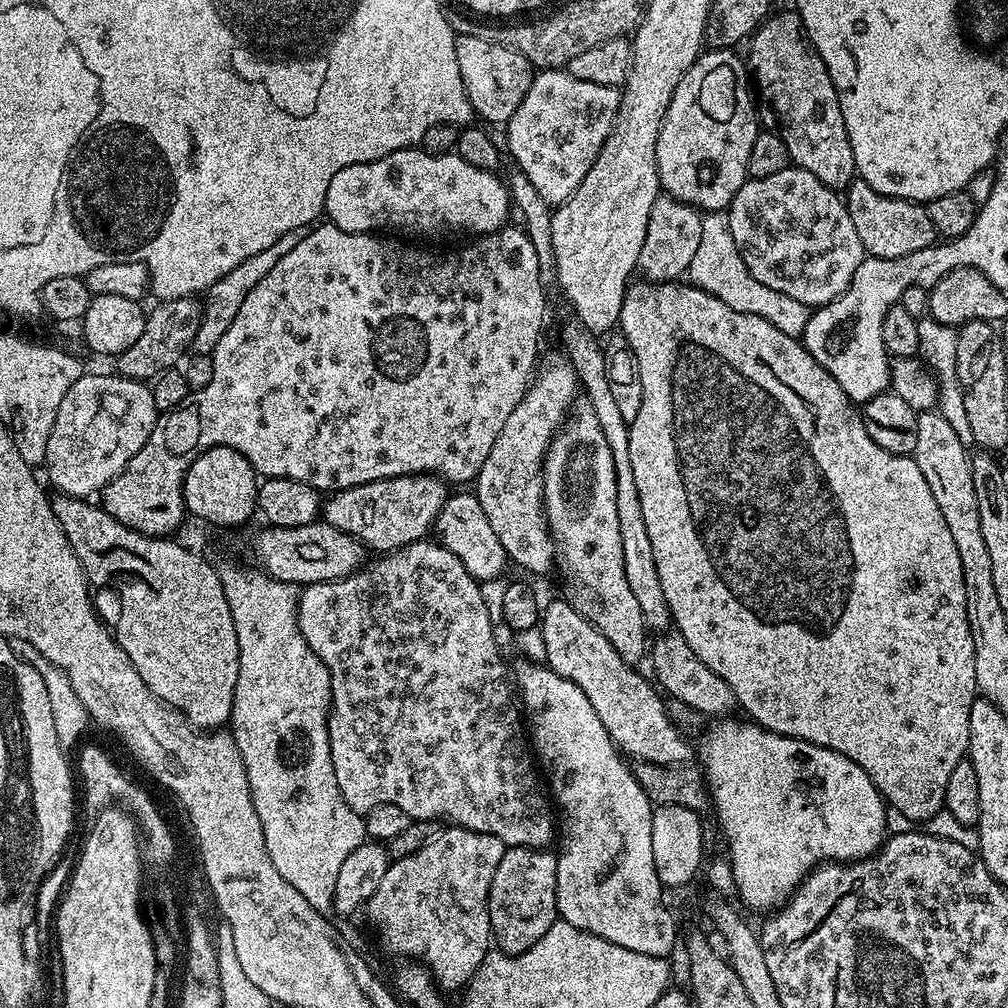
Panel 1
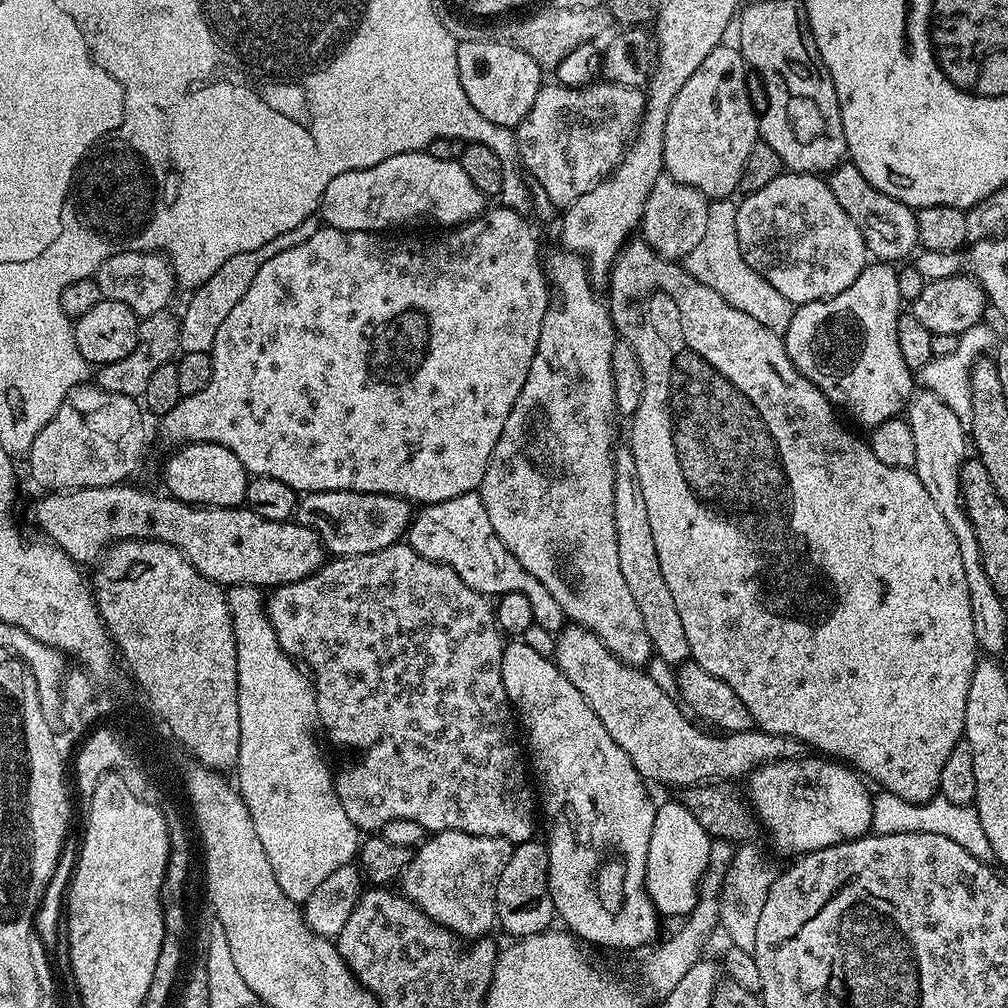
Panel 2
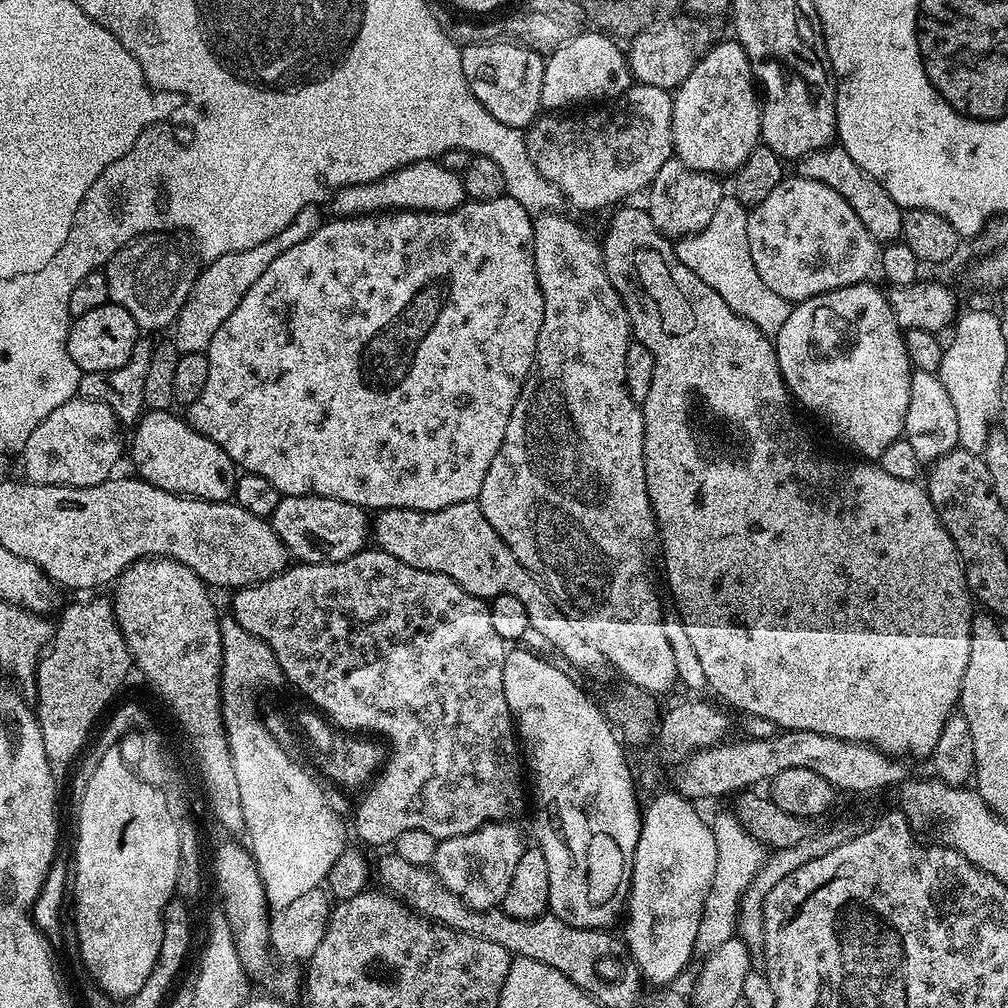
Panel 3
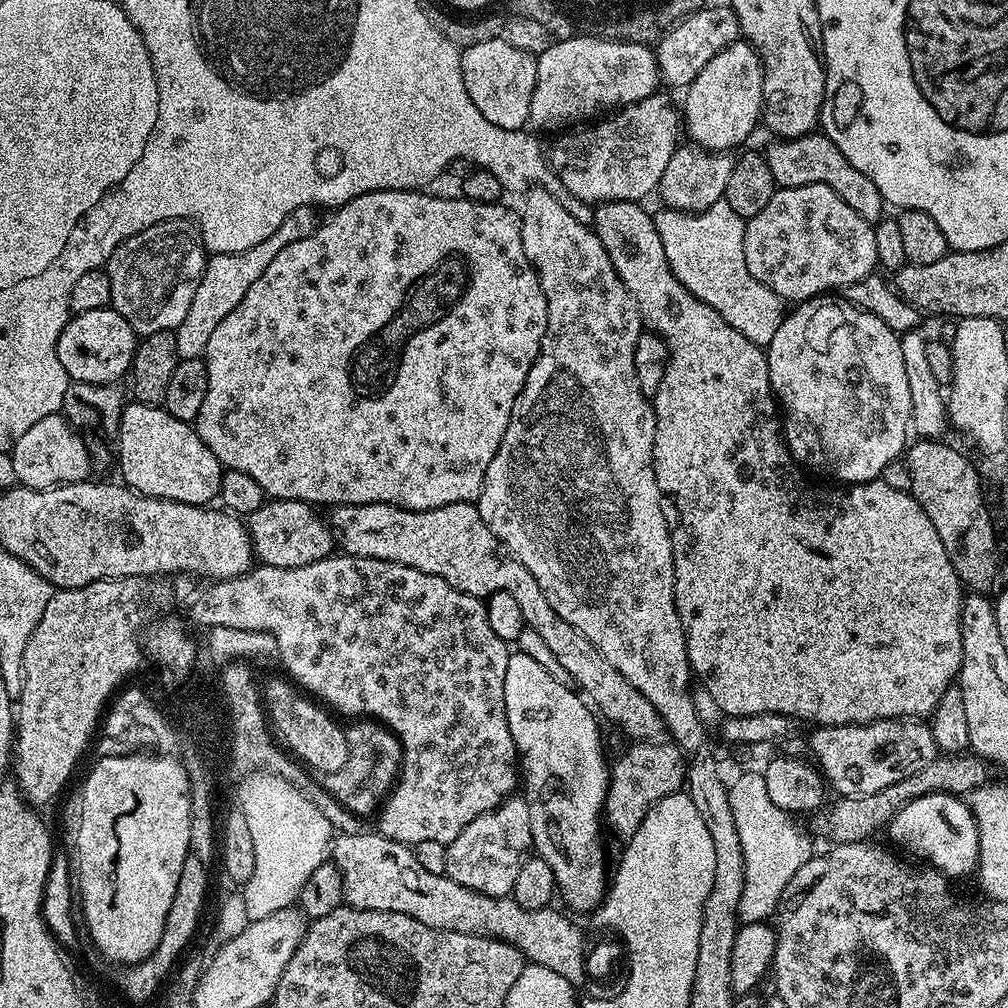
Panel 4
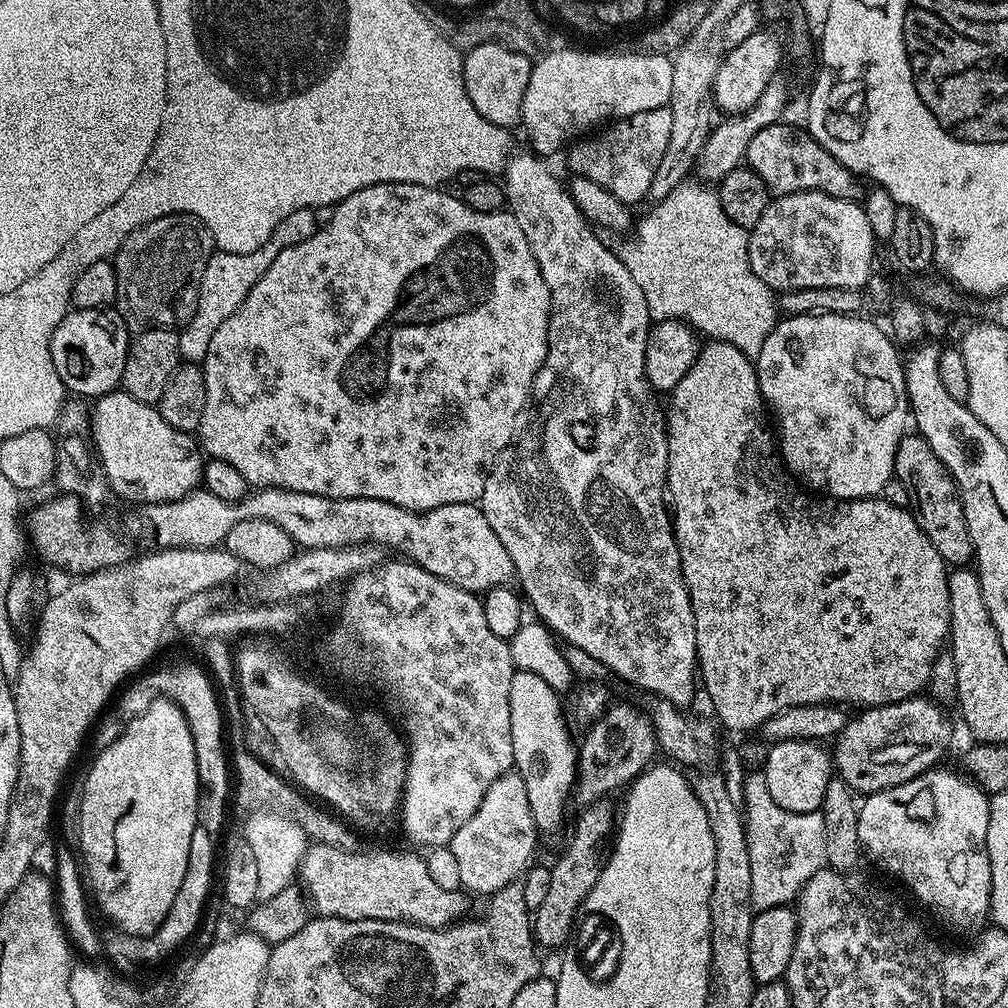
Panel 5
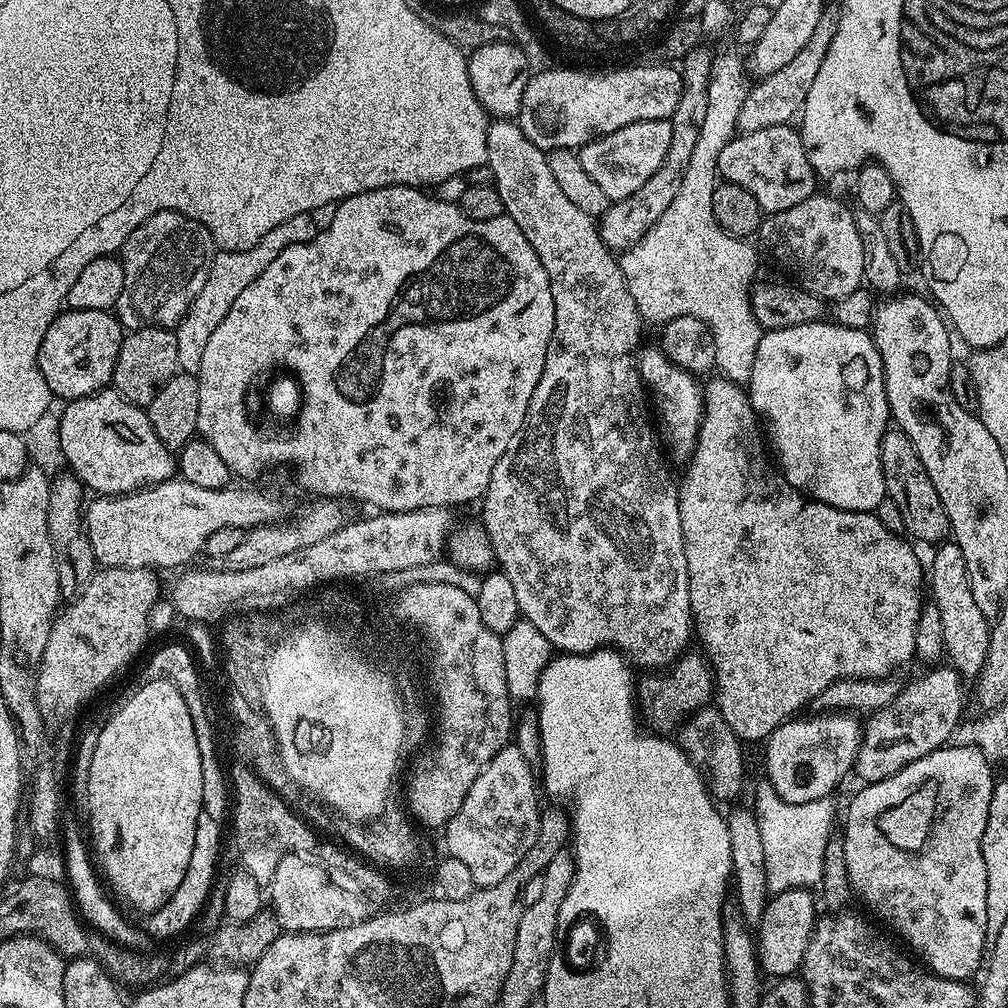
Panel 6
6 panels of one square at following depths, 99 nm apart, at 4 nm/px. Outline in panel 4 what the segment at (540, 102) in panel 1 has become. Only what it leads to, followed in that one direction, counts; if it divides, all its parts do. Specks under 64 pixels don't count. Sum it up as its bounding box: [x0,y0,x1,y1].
[547,90,682,206]

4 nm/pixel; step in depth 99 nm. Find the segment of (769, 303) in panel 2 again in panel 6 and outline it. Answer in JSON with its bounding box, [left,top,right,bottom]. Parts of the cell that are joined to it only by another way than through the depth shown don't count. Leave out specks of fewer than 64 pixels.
[618,52,762,386]

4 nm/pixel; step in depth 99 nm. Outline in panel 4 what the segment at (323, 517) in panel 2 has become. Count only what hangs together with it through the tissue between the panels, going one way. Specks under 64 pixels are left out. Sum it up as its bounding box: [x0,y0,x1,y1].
[246,499,334,568]

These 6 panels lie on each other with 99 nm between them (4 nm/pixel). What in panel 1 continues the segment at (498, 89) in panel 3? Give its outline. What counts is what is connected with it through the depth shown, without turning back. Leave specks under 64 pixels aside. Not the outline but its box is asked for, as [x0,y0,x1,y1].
[456,36,534,125]

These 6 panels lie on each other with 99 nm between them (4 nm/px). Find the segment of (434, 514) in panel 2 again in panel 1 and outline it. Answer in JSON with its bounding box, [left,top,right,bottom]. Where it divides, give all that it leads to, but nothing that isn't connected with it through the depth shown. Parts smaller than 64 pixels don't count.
[434,490,509,581]

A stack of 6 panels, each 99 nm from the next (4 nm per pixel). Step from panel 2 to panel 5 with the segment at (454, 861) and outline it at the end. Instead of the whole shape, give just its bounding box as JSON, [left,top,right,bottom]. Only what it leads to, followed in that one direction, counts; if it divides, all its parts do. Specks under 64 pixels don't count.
[450,770,538,894]

